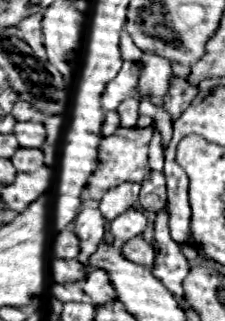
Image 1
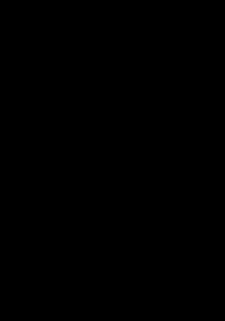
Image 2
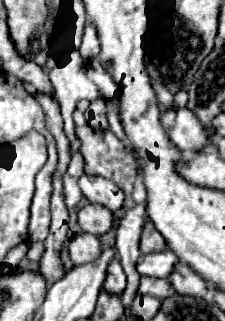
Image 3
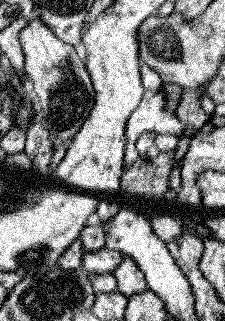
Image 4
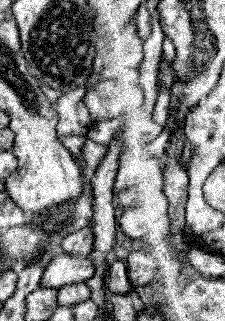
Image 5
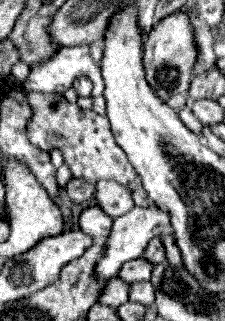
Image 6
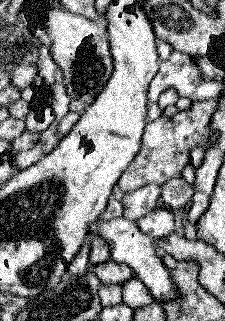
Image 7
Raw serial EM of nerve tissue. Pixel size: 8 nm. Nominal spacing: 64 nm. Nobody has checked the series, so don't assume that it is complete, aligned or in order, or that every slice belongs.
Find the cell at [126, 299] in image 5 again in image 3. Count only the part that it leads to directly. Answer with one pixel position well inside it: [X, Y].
[108, 310]

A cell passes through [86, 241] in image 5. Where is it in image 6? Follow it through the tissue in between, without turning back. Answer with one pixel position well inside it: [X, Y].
[153, 253]

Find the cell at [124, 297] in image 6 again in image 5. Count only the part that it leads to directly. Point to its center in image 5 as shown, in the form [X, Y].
[119, 278]

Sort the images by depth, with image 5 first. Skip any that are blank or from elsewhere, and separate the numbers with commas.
5, 3, 1, 4, 7, 6

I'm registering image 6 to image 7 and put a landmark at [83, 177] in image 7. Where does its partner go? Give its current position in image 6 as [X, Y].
[171, 170]

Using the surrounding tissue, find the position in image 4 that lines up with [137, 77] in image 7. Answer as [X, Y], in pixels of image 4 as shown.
[120, 114]

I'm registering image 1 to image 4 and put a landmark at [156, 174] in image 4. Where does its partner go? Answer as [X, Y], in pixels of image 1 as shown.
[148, 139]

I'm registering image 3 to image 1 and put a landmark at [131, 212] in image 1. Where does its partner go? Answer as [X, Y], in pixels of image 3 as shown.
[88, 209]

